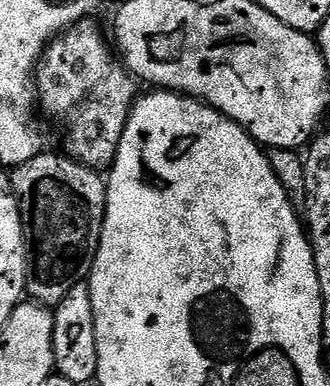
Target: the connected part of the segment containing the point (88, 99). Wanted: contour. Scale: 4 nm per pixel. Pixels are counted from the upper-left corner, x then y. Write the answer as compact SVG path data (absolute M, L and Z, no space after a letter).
M92 18L79 20L44 49L36 66L36 91L43 115L45 112L68 131L63 151L88 168L108 170L116 161L116 151L138 91L137 81L114 55L110 44L108 49L104 32L96 22Z

